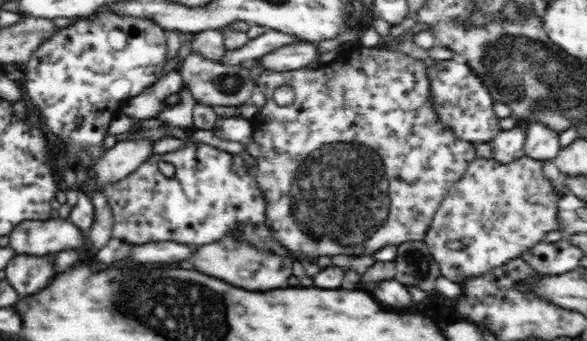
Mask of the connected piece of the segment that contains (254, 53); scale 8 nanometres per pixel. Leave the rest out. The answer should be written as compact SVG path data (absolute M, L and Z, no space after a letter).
M275 29L265 30L263 34L249 39L247 44L239 48L225 49L220 63L229 65L246 64L273 52L284 44L298 43L299 41L305 40L299 40L296 36Z

